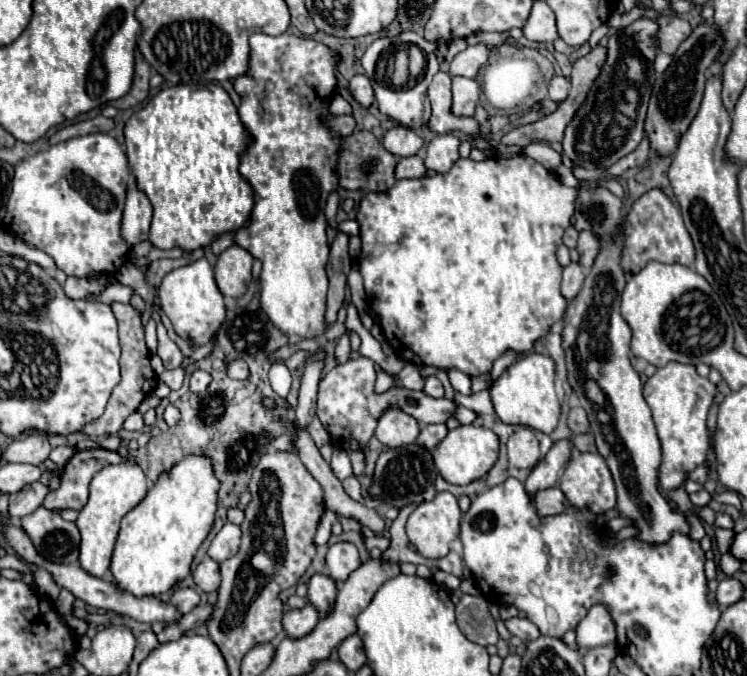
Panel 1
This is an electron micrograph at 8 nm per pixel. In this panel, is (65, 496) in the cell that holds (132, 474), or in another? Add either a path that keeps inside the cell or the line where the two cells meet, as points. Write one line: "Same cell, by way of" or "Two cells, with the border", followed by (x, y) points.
Two cells, with the border (79, 512), (88, 502), (89, 486), (92, 477), (100, 469), (108, 465), (127, 462)

